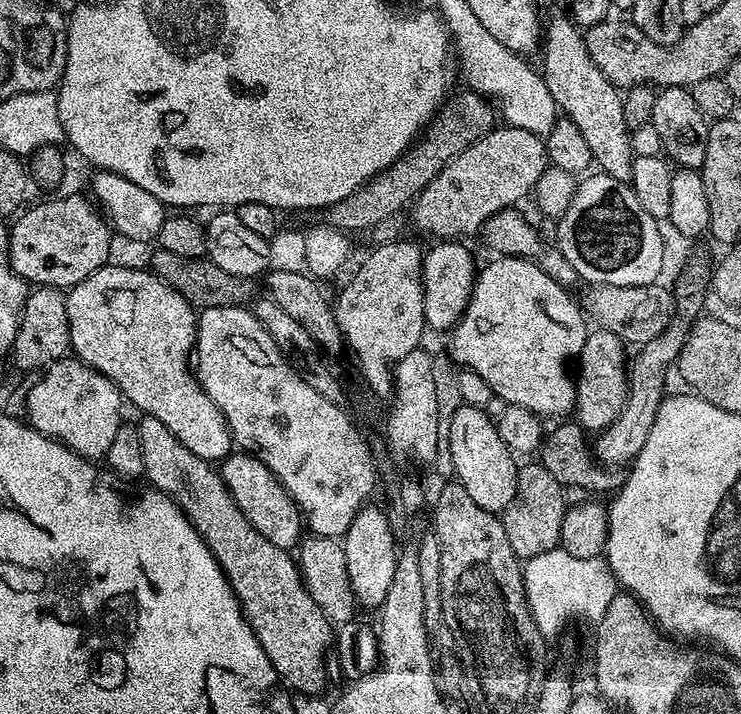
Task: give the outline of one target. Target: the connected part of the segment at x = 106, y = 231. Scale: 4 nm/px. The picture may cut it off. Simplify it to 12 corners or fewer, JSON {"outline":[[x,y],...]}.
{"outline":[[84,196],[11,221],[8,261],[67,290],[109,263],[113,229]]}

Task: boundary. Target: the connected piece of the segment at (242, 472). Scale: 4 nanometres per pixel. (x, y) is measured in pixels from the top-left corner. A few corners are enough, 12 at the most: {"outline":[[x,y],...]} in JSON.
{"outline":[[233,451],[218,471],[238,510],[285,550],[300,509],[257,456]]}

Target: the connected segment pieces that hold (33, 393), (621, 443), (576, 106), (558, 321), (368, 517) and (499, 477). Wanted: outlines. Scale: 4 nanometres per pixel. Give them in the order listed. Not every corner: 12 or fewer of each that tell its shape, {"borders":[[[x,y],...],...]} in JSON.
{"borders":[[[75,358],[28,392],[27,423],[86,460],[107,457],[119,388]],[[669,326],[627,361],[628,397],[595,437],[604,466],[628,466],[646,446],[664,375],[687,327]],[[567,15],[542,28],[542,75],[595,167],[628,182],[624,97]],[[534,260],[479,269],[446,351],[497,401],[573,411],[590,328]],[[360,509],[342,543],[355,603],[376,610],[394,578],[398,536]],[[483,407],[446,422],[455,479],[487,512],[516,493],[518,460]]]}

